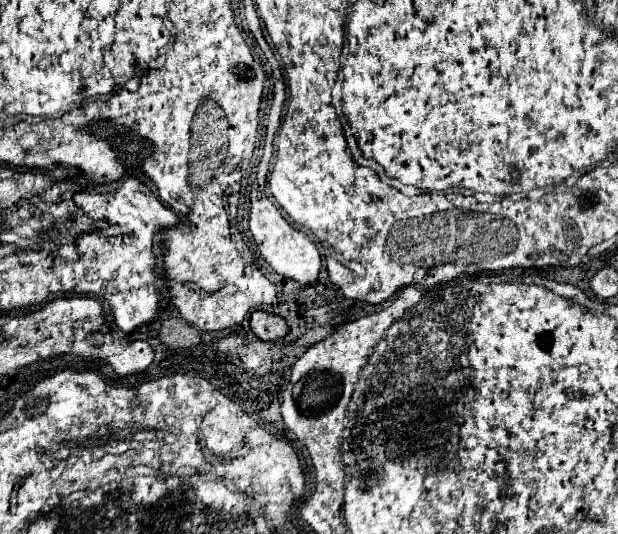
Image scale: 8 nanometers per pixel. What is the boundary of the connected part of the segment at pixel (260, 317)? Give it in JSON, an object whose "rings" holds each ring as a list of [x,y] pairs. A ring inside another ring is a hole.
{"rings":[[[254,311],[250,319],[250,329],[262,341],[276,341],[288,333],[288,325],[282,317],[268,311]]]}

